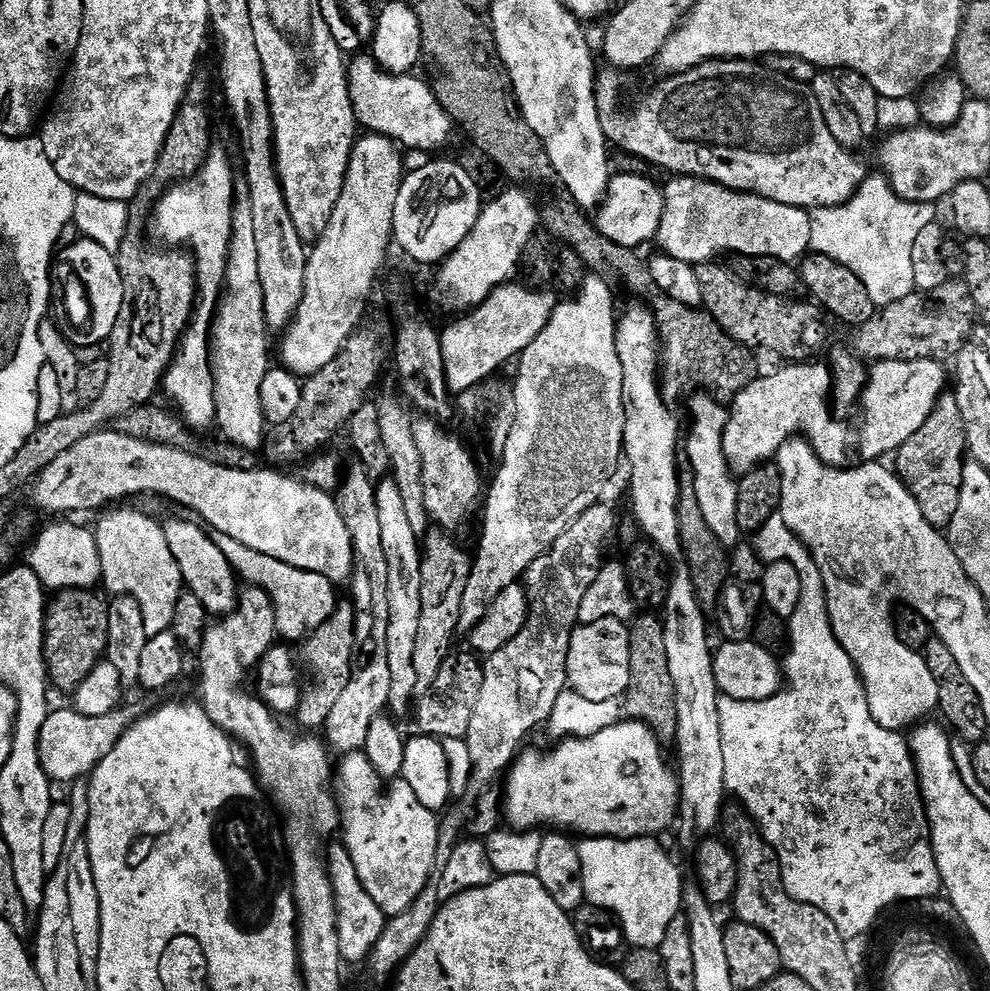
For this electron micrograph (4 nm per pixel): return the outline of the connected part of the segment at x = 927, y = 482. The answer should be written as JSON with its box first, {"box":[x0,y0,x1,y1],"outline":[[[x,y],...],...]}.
{"box":[894,394,966,530],"outline":[[[945,394],[936,403],[926,423],[894,453],[894,471],[910,490],[922,518],[930,526],[946,530],[958,511],[958,498],[962,494],[962,470],[966,463],[966,426],[958,410],[955,395]]]}

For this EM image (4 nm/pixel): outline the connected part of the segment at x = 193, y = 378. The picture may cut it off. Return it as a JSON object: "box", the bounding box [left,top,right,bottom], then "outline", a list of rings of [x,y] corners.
{"box":[150,146,237,430],"outline":[[[219,146],[213,147],[204,160],[204,165],[195,176],[187,180],[173,183],[161,195],[154,205],[150,216],[150,232],[157,236],[164,246],[183,246],[190,250],[190,255],[196,262],[196,287],[198,299],[194,305],[194,315],[178,341],[171,364],[168,365],[162,381],[162,392],[172,399],[171,407],[175,409],[181,420],[193,430],[212,428],[216,423],[216,403],[214,402],[214,378],[212,377],[212,362],[210,359],[210,333],[216,309],[224,290],[224,275],[228,265],[228,251],[232,241],[232,209],[237,203],[236,180],[232,177],[232,164],[228,156]]]}

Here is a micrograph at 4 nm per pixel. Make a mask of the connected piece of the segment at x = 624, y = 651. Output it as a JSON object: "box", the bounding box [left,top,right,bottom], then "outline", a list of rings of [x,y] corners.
{"box":[567,616,630,705],"outline":[[[607,616],[589,624],[577,623],[569,642],[567,687],[582,698],[590,698],[590,702],[606,702],[611,705],[615,700],[619,701],[630,686],[630,634],[628,630],[629,625],[625,621],[615,620],[613,616]]]}

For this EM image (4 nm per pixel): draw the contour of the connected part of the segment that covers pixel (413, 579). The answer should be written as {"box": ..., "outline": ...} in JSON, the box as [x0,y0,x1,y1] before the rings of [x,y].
{"box":[376,478,422,718],"outline":[[[385,478],[376,484],[376,505],[378,519],[382,526],[382,551],[386,553],[386,598],[390,602],[390,626],[386,626],[386,652],[389,655],[390,698],[389,711],[401,718],[407,714],[414,694],[417,691],[417,674],[414,669],[414,645],[418,640],[418,618],[422,618],[422,542],[414,534],[414,526],[410,526],[410,518],[406,514],[406,506],[402,503],[402,490],[395,479]]]}

